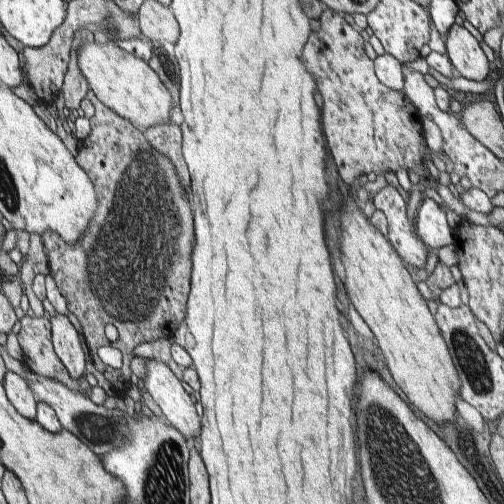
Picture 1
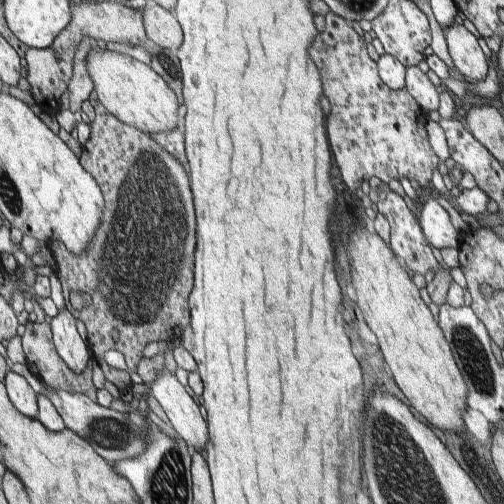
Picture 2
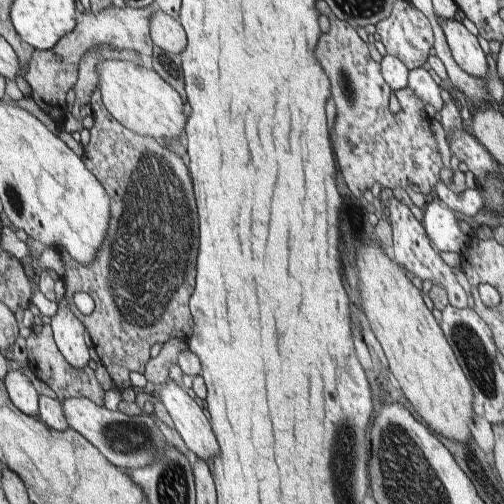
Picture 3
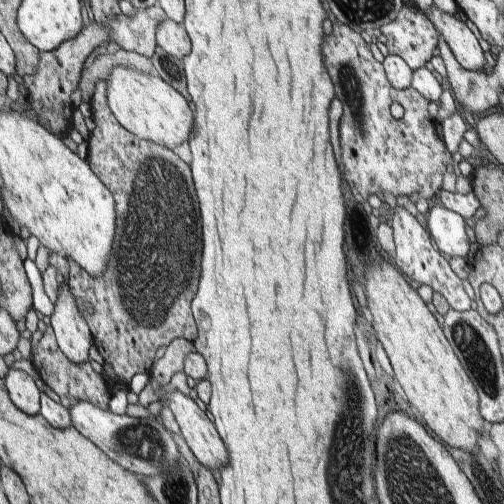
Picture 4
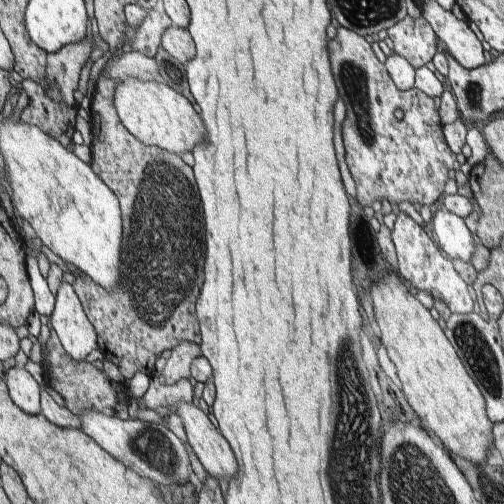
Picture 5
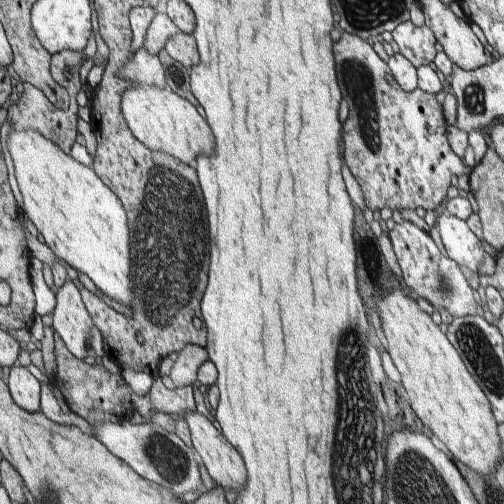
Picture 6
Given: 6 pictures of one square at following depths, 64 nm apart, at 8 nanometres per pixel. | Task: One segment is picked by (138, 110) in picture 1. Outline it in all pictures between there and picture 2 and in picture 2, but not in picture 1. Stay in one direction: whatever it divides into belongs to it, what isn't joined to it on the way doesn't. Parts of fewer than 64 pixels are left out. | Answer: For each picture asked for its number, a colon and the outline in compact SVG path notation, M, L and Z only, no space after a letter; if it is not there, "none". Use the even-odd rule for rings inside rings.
2: M103 44L91 48L85 56L87 74L93 82L93 92L97 100L121 122L141 130L143 134L159 134L159 132L173 132L175 130L175 110L177 110L177 96L165 84L165 80L151 70L151 66L107 50Z

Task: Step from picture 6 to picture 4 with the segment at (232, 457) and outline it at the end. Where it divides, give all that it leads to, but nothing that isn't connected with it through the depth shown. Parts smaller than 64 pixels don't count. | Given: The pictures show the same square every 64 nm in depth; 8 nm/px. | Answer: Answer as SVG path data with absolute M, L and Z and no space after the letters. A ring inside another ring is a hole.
M171 392L165 396L163 404L171 410L179 426L179 434L185 438L189 450L203 466L213 470L223 468L229 462L227 448L217 434L215 424L211 424L207 414L199 410L199 406L189 396L183 392Z

